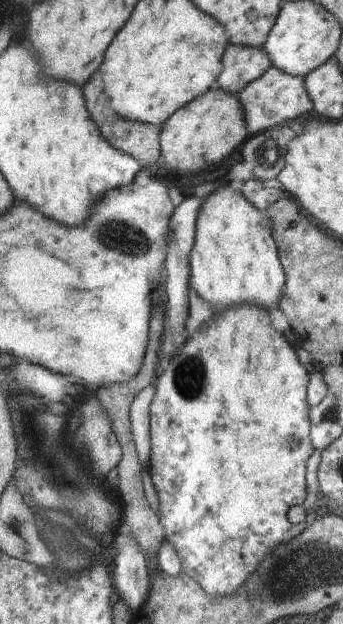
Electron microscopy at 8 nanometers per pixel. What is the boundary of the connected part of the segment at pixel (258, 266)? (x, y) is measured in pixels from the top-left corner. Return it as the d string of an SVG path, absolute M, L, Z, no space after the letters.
M223 185L205 196L197 215L195 243L189 262L191 287L209 303L213 313L241 305L267 310L279 305L285 275L277 245L263 227L261 211L233 186Z

